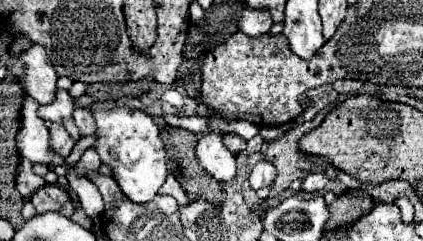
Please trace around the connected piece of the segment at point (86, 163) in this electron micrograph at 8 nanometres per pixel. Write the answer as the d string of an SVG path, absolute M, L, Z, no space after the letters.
M89 147L89 149L81 155L81 161L75 165L75 169L77 169L77 173L87 175L89 171L97 171L97 169L99 169L99 165L101 165L99 155L95 153L95 149L93 149L93 147Z

